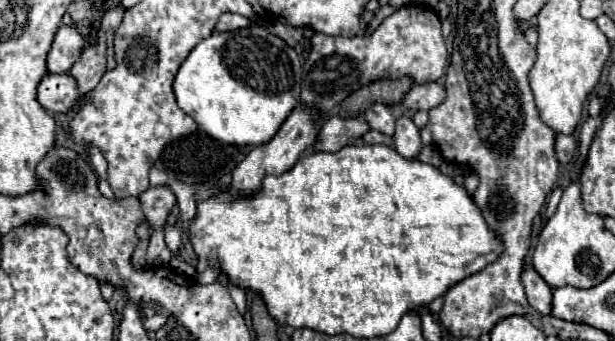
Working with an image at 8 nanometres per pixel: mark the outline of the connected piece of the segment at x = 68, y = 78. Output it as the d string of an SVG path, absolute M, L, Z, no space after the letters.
M49 73L39 83L37 99L51 113L67 113L69 109L79 107L81 95L79 95L77 81L75 81L73 75L69 75L69 73L61 73L61 75Z

